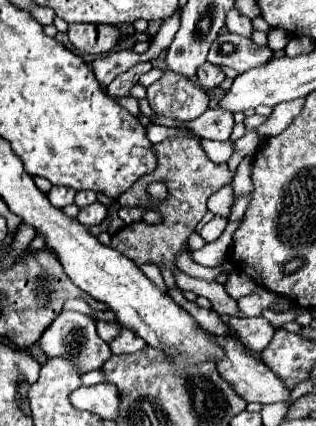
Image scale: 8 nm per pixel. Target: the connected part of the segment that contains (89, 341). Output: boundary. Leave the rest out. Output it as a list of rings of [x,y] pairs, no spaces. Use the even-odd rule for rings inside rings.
[[[63,311],[51,325],[49,329],[43,333],[43,337],[39,339],[41,351],[53,359],[53,357],[63,357],[71,363],[75,363],[75,367],[79,371],[93,371],[99,369],[109,357],[111,357],[111,349],[109,345],[97,335],[95,331],[95,321],[83,313],[75,313],[75,311]]]

